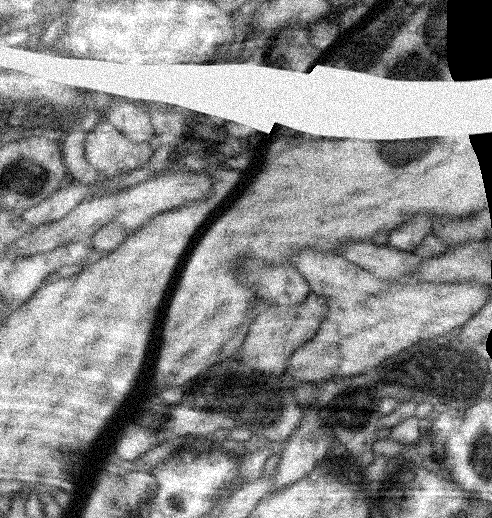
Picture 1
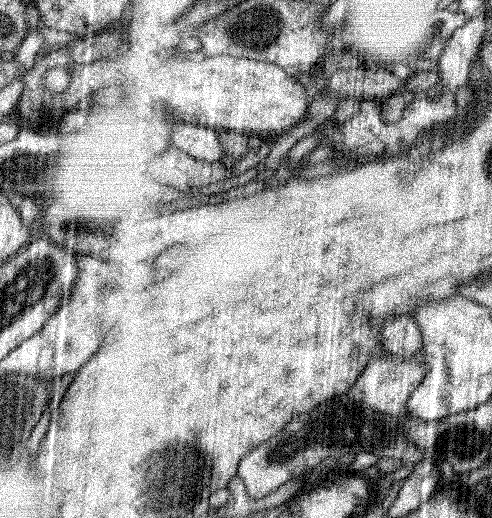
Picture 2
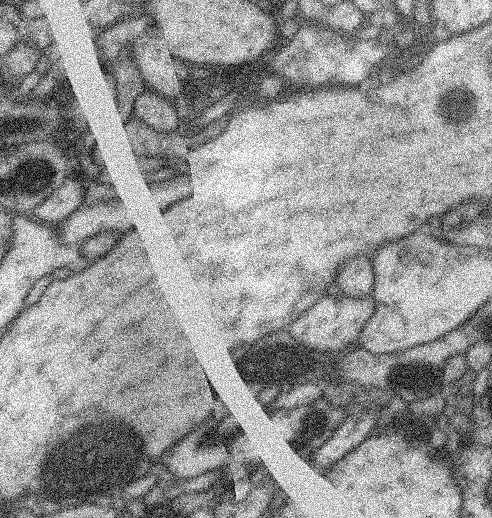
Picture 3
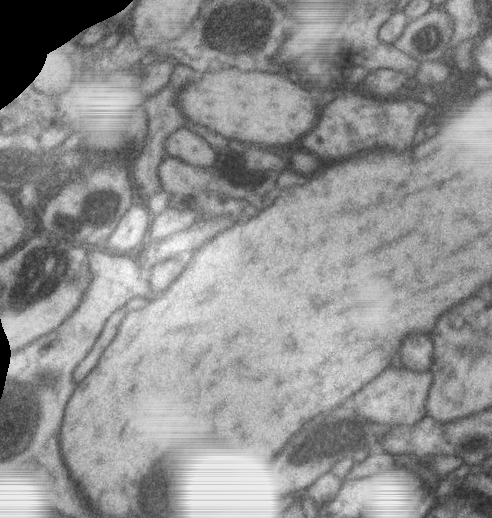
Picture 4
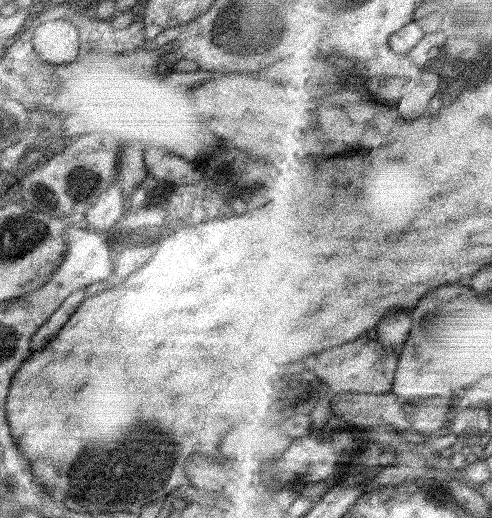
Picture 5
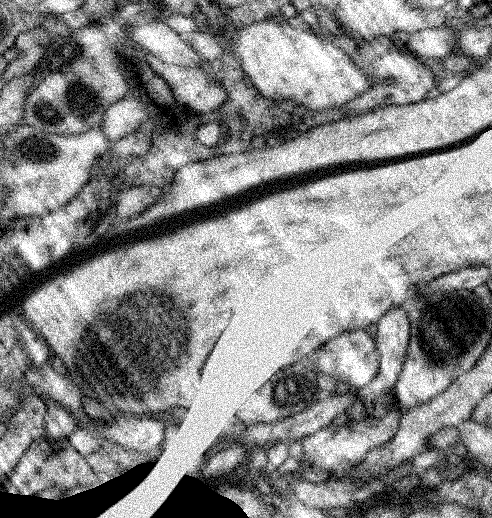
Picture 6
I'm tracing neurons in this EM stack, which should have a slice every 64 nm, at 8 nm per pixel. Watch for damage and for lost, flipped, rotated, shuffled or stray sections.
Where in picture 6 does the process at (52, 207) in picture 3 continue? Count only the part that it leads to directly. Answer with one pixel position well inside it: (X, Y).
(120, 121)

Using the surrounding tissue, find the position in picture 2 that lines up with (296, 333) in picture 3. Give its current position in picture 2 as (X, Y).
(353, 400)

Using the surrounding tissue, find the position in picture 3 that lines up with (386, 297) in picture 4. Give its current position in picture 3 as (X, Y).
(333, 227)

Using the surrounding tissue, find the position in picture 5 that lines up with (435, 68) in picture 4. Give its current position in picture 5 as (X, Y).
(460, 47)

